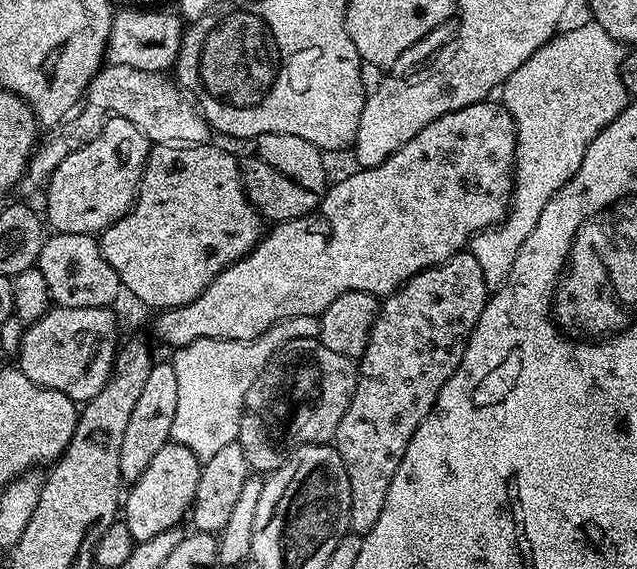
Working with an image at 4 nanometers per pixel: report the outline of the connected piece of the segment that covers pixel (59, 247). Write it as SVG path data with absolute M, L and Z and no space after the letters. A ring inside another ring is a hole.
M54 233L43 242L36 266L48 281L48 293L59 307L110 307L120 292L116 269L108 265L101 242L93 235Z

